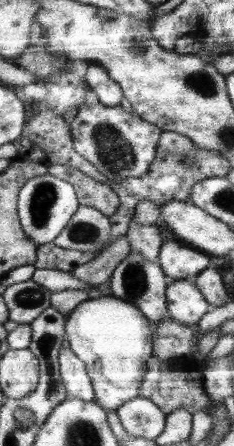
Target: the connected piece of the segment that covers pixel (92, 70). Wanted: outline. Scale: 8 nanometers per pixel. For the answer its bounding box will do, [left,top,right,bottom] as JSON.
[85,62,124,107]

